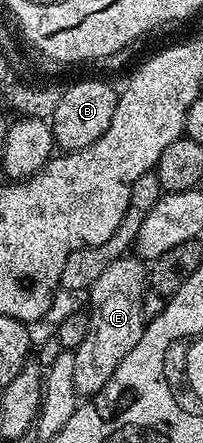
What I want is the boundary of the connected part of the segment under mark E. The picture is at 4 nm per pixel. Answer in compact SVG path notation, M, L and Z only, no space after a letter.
M132 255L124 256L111 262L88 292L92 309L87 312L90 330L82 345L78 345L74 352L74 389L77 396L97 395L102 385L110 381L114 369L122 365L122 357L126 357L126 353L130 353L130 349L138 345L146 326L142 315L142 301L147 272L143 260Z

